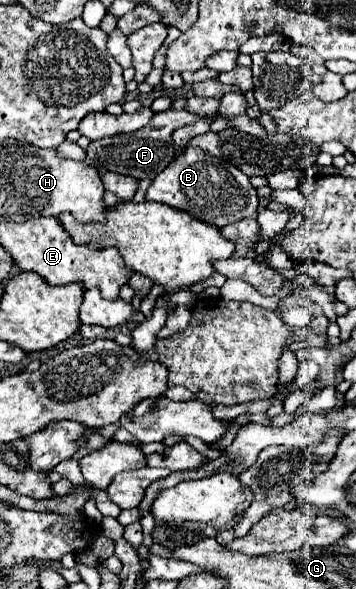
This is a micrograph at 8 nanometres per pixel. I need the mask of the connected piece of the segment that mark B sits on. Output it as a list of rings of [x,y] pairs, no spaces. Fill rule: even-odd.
[[[187,147],[181,157],[177,157],[169,167],[165,167],[165,171],[161,171],[161,175],[153,179],[151,187],[147,189],[147,201],[177,207],[219,229],[233,221],[253,217],[253,213],[257,215],[259,205],[257,191],[241,169],[195,147]],[[215,177],[225,177],[225,181],[215,181]]]

